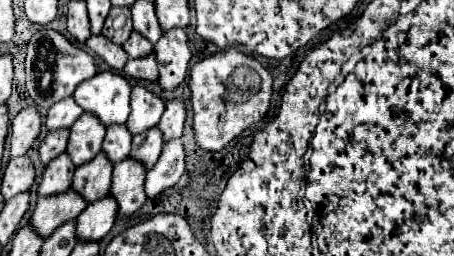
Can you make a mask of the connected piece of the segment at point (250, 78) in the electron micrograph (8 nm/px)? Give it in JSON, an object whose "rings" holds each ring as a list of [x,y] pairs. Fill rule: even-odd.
{"rings":[[[232,48],[196,62],[190,68],[188,88],[192,94],[196,144],[206,152],[220,152],[246,128],[266,116],[272,98],[272,76],[256,58]]]}

